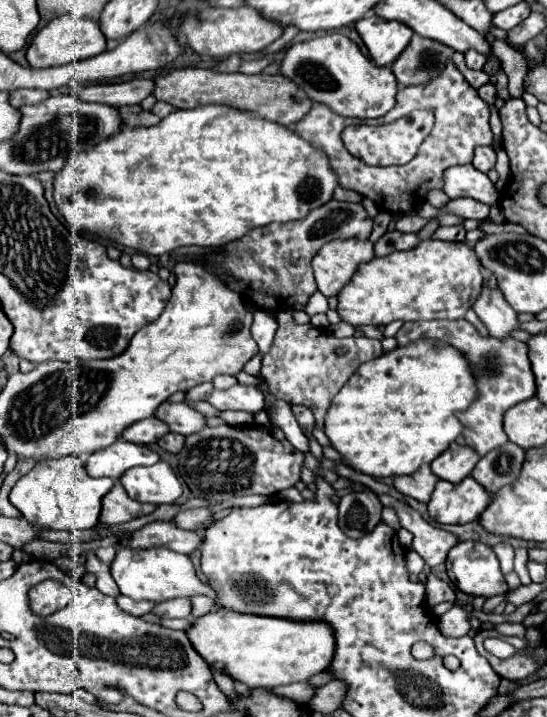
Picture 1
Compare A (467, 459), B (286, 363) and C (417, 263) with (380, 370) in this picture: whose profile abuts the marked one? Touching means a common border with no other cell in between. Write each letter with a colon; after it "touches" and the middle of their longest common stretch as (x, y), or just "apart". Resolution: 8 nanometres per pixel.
A: touches (443, 451)
B: touches (345, 383)
C: apart

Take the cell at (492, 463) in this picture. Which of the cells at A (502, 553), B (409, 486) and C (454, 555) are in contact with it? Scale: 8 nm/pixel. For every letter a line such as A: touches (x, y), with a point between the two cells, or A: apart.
A: apart
B: apart
C: apart

